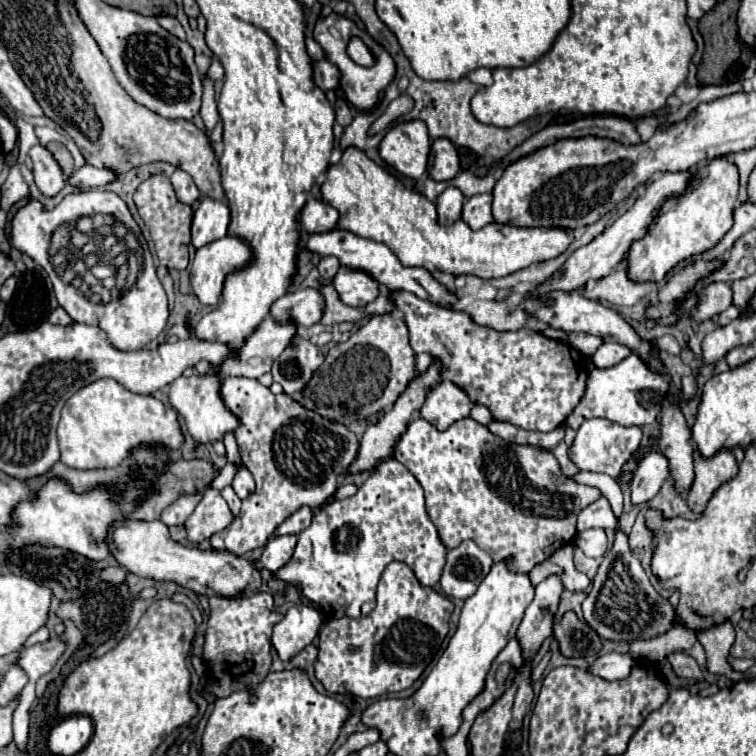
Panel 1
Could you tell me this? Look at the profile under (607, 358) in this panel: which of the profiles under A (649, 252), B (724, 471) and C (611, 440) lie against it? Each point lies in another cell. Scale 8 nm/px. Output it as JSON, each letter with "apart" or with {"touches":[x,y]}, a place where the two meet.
{"A":"apart","B":"apart","C":"apart"}

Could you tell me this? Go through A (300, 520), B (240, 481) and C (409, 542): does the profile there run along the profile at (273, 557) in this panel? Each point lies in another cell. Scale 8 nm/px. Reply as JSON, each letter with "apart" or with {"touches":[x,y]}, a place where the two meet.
{"A":{"touches":[285,534]},"B":"apart","C":{"touches":[290,558]}}

